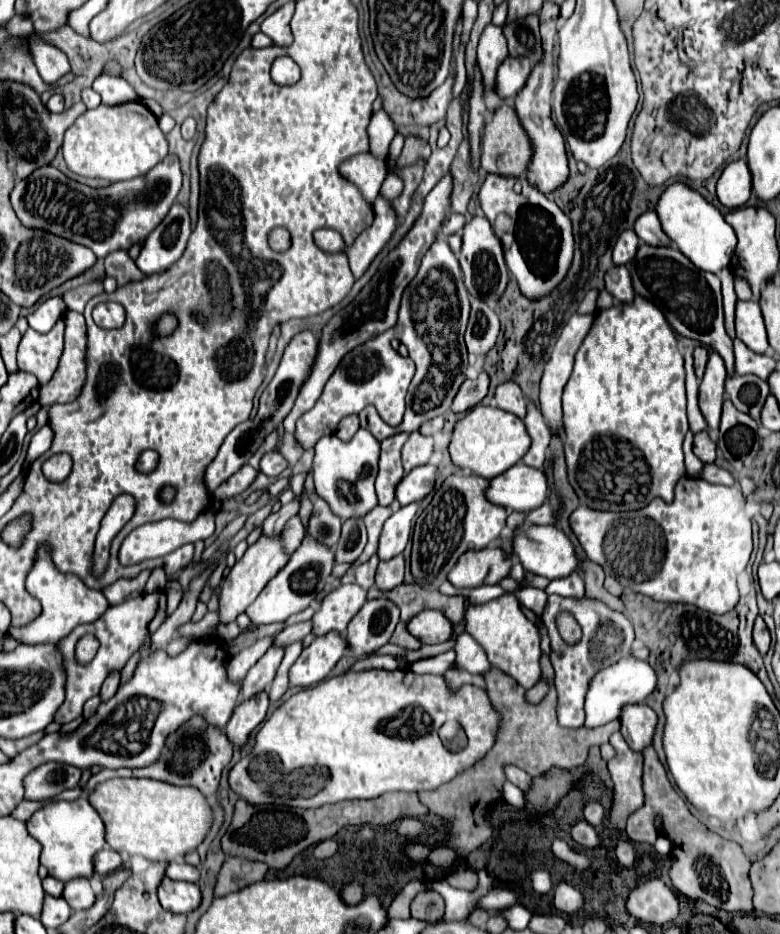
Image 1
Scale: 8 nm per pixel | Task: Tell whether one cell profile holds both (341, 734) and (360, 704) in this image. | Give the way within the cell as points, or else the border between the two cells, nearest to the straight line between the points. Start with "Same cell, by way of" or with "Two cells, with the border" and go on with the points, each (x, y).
Same cell, by way of (337, 732)

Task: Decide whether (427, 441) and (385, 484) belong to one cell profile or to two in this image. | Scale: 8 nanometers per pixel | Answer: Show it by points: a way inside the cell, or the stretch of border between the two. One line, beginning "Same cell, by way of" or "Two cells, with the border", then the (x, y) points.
Two cells, with the border (404, 473), (401, 450), (403, 449), (405, 442), (408, 440), (408, 433)

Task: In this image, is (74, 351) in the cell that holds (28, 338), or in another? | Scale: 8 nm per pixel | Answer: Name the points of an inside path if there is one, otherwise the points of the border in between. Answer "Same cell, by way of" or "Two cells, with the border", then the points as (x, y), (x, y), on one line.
Two cells, with the border (40, 385), (45, 385), (51, 380), (55, 370), (58, 368), (60, 359), (62, 359), (65, 329), (65, 323), (62, 319)

